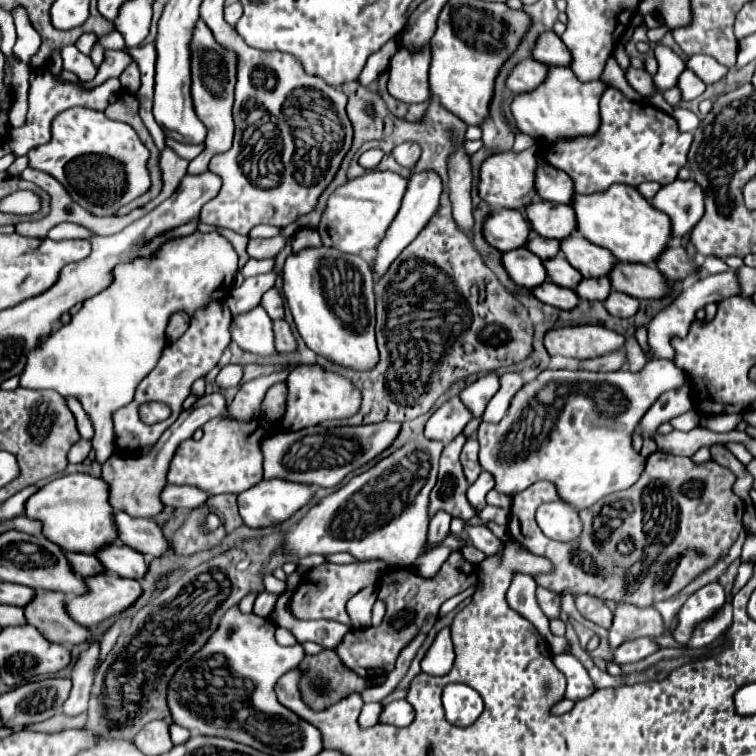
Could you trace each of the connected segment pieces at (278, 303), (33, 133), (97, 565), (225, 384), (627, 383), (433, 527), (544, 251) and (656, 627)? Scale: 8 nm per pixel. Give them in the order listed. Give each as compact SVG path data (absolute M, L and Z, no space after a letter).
M275 288L267 290L263 294L261 306L265 308L265 312L269 314L272 320L283 319L285 315L285 306L283 306L283 298L279 296L279 292Z
M33 70L29 82L31 82L31 86L29 86L29 112L27 112L27 122L21 128L11 128L9 134L5 136L5 142L13 150L15 156L23 156L31 148L41 146L41 144L47 144L51 140L51 122L63 110L73 108L73 106L83 106L83 108L91 108L91 110L101 110L103 112L109 106L109 98L113 94L119 94L121 92L121 82L117 78L107 80L105 84L97 86L95 90L79 90L75 84L61 84L59 80L53 78L53 74L49 70L45 70L45 72Z
M67 554L73 570L81 576L81 578L91 578L95 574L105 572L103 564L97 560L97 556L91 554Z
M225 366L221 368L219 376L217 376L217 384L221 388L229 388L229 386L239 386L241 384L241 378L243 378L243 368L241 366Z
M651 360L641 372L617 370L617 372L587 372L587 370L543 370L535 380L527 382L515 396L505 414L497 424L481 422L477 430L477 440L481 444L479 464L485 472L495 478L495 490L507 496L515 496L527 486L549 480L555 484L559 496L573 506L573 510L583 510L599 502L601 498L625 490L637 482L643 472L645 458L631 448L631 436L649 410L649 406L667 390L677 390L687 382L681 370L671 360Z
M435 514L431 524L429 524L429 540L427 542L441 542L443 538L447 538L447 532L449 532L449 522L451 522L451 516L449 514Z
M533 232L533 238L527 242L525 248L529 248L533 254L537 254L543 260L553 258L553 256L559 254L559 242L557 240L547 240L547 238L543 238L535 232Z
M619 602L615 608L613 626L609 630L609 644L615 650L627 640L635 640L641 636L659 636L661 616L651 608L635 608L627 602Z

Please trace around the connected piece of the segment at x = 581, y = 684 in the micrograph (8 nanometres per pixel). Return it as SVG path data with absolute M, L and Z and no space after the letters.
M571 654L553 656L553 662L567 676L565 698L577 702L577 700L583 700L595 692L595 686L591 682L585 666L575 656L571 656Z

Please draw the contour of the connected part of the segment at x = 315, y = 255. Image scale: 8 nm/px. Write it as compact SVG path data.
M327 246L291 254L283 268L283 290L297 330L315 354L355 372L367 372L377 366L373 274L361 256L343 254Z

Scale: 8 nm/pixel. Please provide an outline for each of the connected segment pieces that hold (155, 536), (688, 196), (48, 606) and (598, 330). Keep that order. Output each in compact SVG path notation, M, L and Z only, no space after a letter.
M117 512L115 520L117 520L117 530L119 530L119 540L127 544L129 548L141 554L147 554L151 558L165 556L171 550L169 540L165 538L159 524L155 524L153 520L131 518L125 512Z
M675 180L661 186L651 204L669 214L675 238L683 238L703 218L703 188L695 180Z
M39 590L33 602L25 608L25 618L51 642L81 644L89 642L93 636L87 626L79 626L79 622L67 614L63 592Z
M565 326L547 332L545 348L549 354L591 360L625 346L625 336L605 326Z

